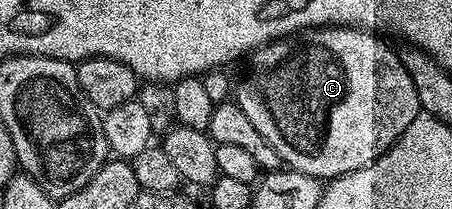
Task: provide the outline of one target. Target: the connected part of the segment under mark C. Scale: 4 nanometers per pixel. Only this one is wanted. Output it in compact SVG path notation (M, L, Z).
M319 25L316 29L302 29L300 33L291 33L288 37L278 37L270 41L268 45L262 45L260 49L248 54L249 70L245 78L235 85L235 100L237 105L251 119L255 131L275 147L275 151L281 156L282 162L288 168L295 169L299 173L306 173L318 179L332 179L342 177L351 171L359 171L359 167L367 167L375 159L379 159L392 145L411 127L411 123L417 114L422 112L419 103L419 95L415 95L415 83L411 83L411 75L407 75L407 67L397 58L396 52L388 49L381 41L382 38L376 32L367 29L354 29L352 25Z

